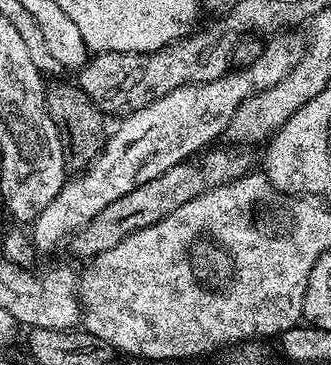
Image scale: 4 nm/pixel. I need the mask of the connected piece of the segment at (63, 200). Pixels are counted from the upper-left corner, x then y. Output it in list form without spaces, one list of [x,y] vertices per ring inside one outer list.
[[[285,37],[270,38],[265,43],[262,56],[254,64],[230,69],[225,72],[223,77],[219,77],[215,81],[188,83],[179,89],[171,89],[171,93],[151,101],[151,105],[124,116],[118,122],[121,124],[114,131],[112,128],[97,160],[91,166],[86,167],[84,171],[66,178],[63,189],[59,189],[59,193],[55,193],[55,201],[51,201],[51,205],[47,205],[47,209],[43,209],[43,213],[39,213],[33,220],[31,238],[34,248],[38,252],[55,250],[60,243],[62,246],[74,233],[83,229],[83,225],[87,225],[87,221],[91,221],[91,217],[103,213],[103,209],[107,209],[107,205],[119,201],[119,197],[127,197],[127,193],[131,193],[131,189],[139,189],[139,185],[159,177],[159,173],[167,173],[167,169],[171,169],[171,165],[179,165],[184,159],[192,159],[210,145],[216,144],[220,140],[217,138],[220,135],[222,138],[228,132],[231,117],[235,117],[235,111],[239,109],[239,105],[243,105],[243,101],[247,101],[252,95],[257,95],[261,91],[271,89],[279,81],[283,81],[283,77],[287,77],[287,73],[292,69],[295,62],[295,51],[289,48],[287,40],[281,38]]]

